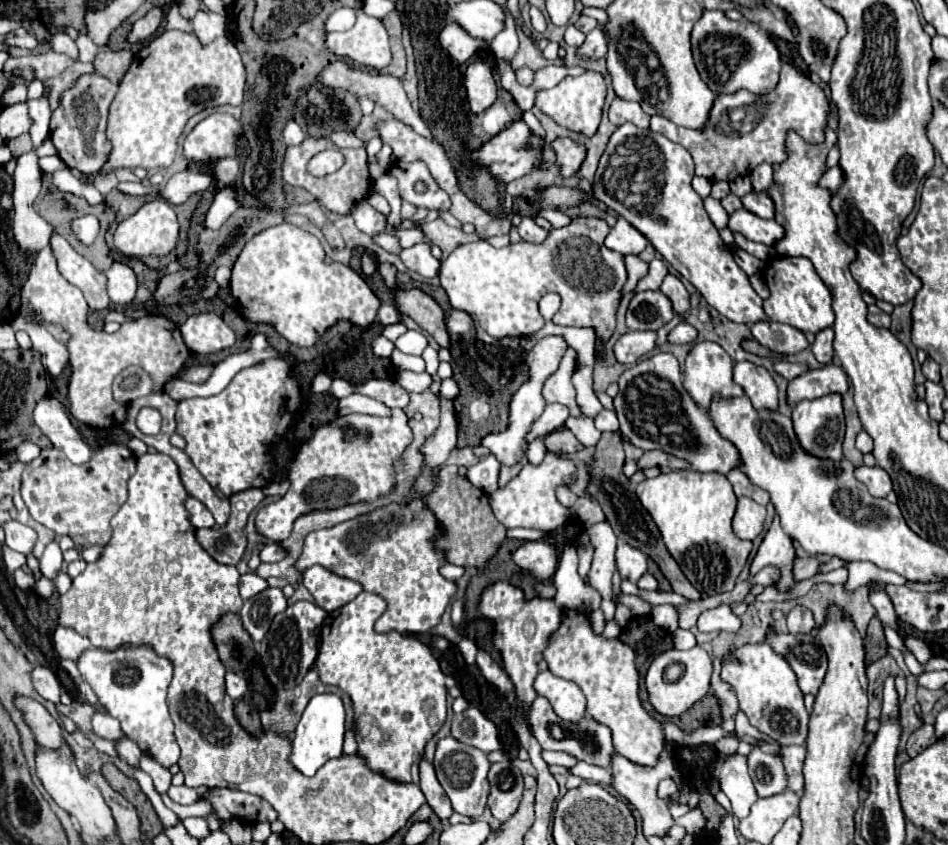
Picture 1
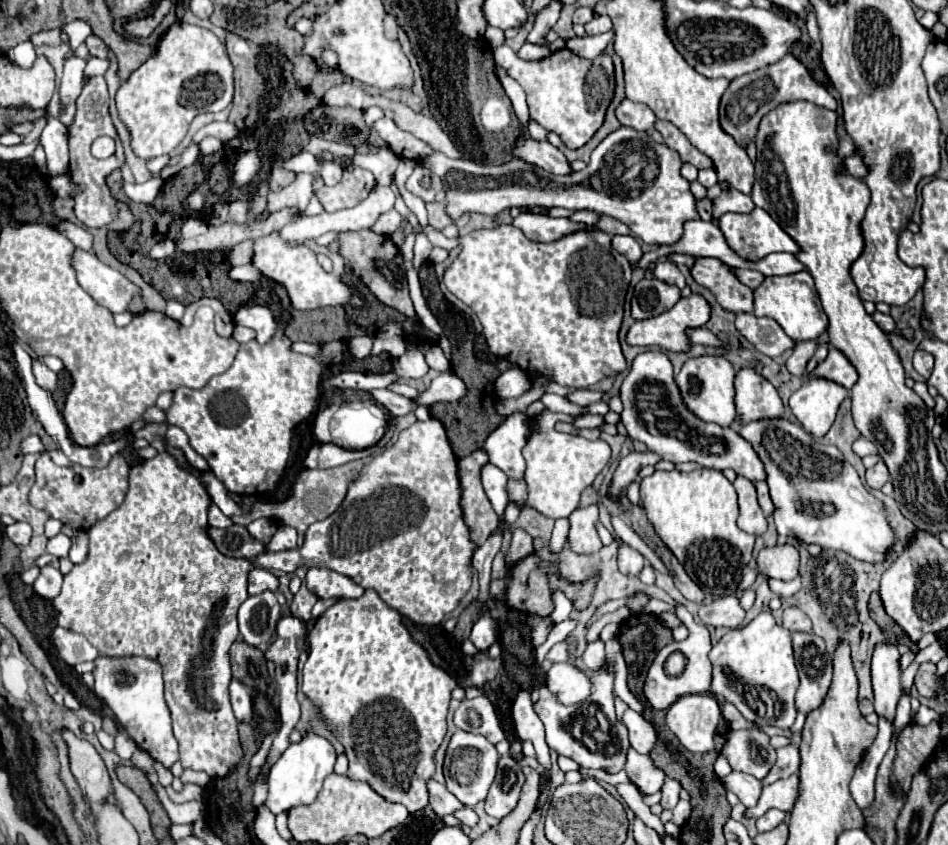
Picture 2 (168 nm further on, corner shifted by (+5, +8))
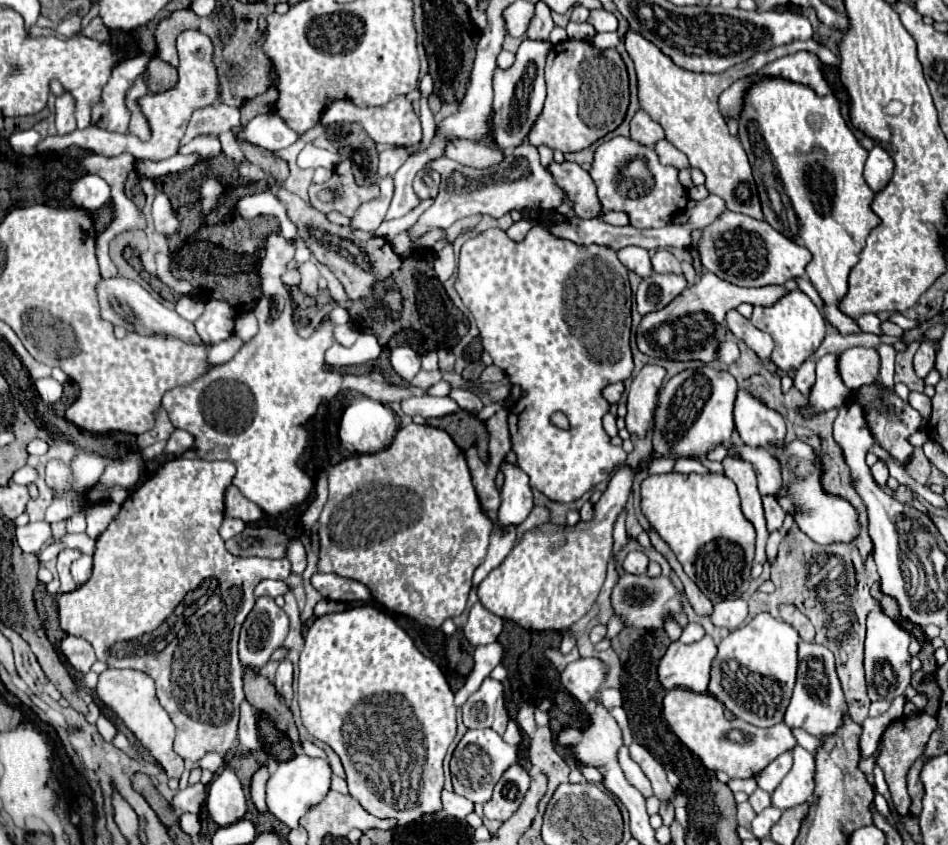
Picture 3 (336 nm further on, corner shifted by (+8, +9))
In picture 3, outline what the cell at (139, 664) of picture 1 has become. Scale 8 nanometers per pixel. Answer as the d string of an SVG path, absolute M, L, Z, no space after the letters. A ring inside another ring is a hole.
M109 667L99 675L99 683L95 687L99 699L115 711L115 715L127 725L127 729L133 731L133 735L141 741L145 749L155 757L155 761L165 769L167 777L179 779L183 773L183 759L173 751L173 739L175 739L175 725L169 719L167 711L159 705L155 695L155 683L147 673L137 669L115 669Z

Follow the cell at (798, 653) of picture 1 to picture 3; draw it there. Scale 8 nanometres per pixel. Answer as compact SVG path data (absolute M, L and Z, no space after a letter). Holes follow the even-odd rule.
M815 641L799 643L799 669L797 669L797 683L793 689L791 703L785 711L785 723L789 727L803 727L807 733L815 737L831 735L839 729L841 717L847 713L845 697L839 685L839 677L835 671L835 657L833 653Z

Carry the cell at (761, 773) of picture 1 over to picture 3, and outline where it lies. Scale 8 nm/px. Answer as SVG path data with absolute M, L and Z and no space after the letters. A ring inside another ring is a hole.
M681 687L667 691L667 695L663 699L663 715L665 715L671 731L711 771L725 771L731 779L755 777L775 757L779 757L785 751L791 751L795 747L791 729L785 723L779 723L769 729L761 729L761 727L755 727L745 721L727 721L721 715L705 715L705 719L701 719L701 709L719 709L719 703L715 703L715 697L711 697L709 693L693 693L693 691L681 689ZM697 709L699 709L699 727L697 727ZM735 729L739 729L739 733L745 733L745 739L747 739L745 743L729 739L729 733Z

